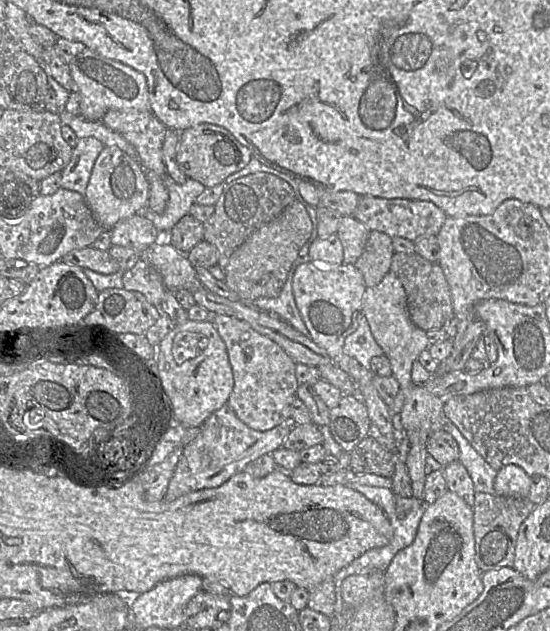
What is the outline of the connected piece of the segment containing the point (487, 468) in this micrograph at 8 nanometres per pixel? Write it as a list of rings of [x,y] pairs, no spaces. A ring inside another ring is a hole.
[[[446,419],[443,429],[450,433],[459,447],[458,460],[465,466],[473,480],[475,492],[495,494],[494,480],[498,470],[494,469],[462,435],[459,429]]]

